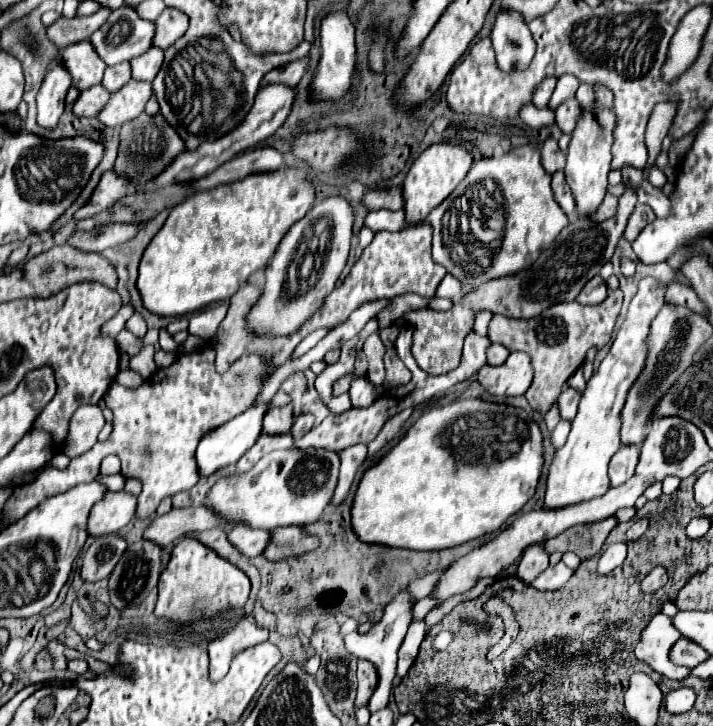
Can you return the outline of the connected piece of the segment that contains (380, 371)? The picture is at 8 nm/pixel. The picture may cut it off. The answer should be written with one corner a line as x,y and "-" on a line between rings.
372,336
372,338
366,338
364,342
364,354
368,358
368,378
380,388
378,390
378,396
382,396
382,384
384,384
384,378
386,378
386,372
384,372
384,354
386,354
386,346
382,344
382,340
378,336

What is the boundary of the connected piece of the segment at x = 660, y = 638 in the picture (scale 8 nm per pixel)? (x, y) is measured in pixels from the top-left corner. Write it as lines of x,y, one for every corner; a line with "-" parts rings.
658,612
644,628
642,638
636,644
634,654
638,660
646,662
652,670
673,680
682,680
690,675
685,666
672,663
668,656
670,646
680,638
678,630
672,626
672,618

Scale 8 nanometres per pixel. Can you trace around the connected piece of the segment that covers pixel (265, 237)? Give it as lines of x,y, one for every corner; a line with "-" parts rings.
280,168
280,172
250,174
242,180
220,184
212,192
200,192
174,206
164,226
152,238
142,254
138,266
136,288
142,296
142,304
156,316
182,316
202,310
214,302
228,300
248,276
268,264
276,252
282,236
314,206
314,186
308,180
308,172
302,168

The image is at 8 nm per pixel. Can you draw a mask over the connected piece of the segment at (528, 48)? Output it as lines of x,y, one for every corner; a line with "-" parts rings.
500,10
490,38
500,70
524,70
530,64
536,44
520,12

